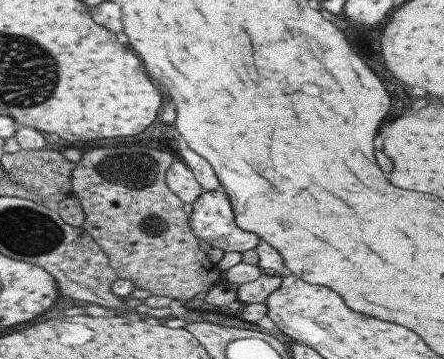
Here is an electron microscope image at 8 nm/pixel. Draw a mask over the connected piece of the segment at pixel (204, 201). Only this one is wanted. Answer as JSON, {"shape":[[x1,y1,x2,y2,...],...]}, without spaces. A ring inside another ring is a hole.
{"shape":[[219,188,204,191,192,202,192,209,188,214,188,226,197,238,207,242,212,251,218,253,243,253,254,249,254,246,261,241,256,234,243,231,234,223,230,198]]}

